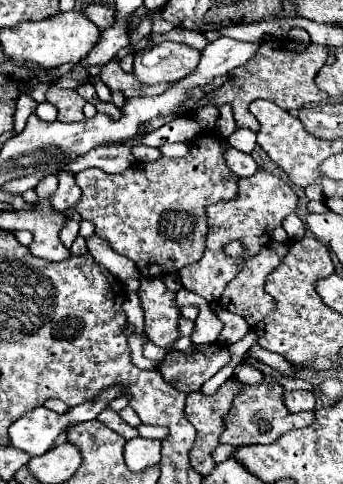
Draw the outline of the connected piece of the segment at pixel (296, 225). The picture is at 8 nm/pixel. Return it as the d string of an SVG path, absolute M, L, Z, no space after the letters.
M297 214L287 216L287 218L283 220L283 224L281 224L281 226L285 228L285 232L289 234L289 238L291 238L291 240L295 240L295 238L303 238L303 234L305 234L305 230L303 230L303 222L299 220L299 216L297 216Z

